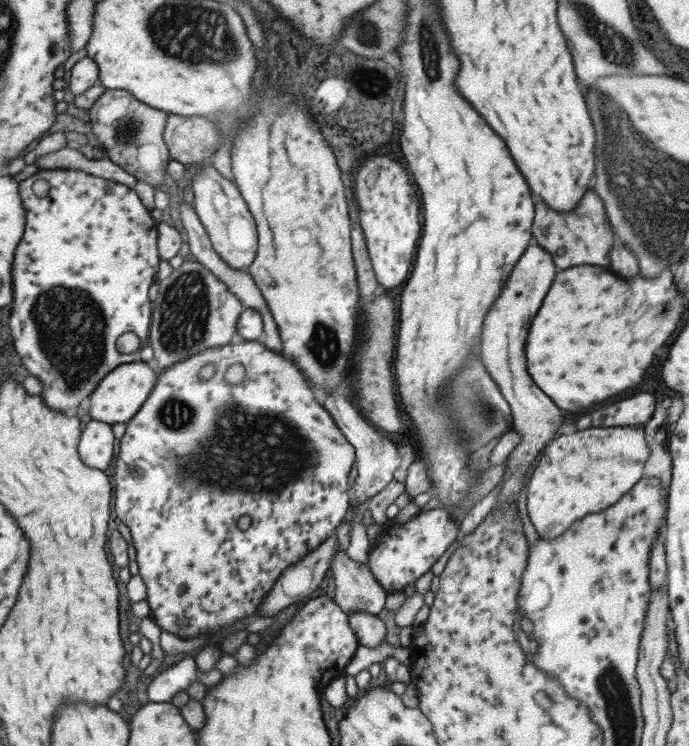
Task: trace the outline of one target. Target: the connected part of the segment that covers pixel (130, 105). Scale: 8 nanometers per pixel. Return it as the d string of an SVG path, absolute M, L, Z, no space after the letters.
M107 89L89 108L92 133L101 143L105 158L121 166L125 172L134 176L135 180L143 180L154 189L163 184L163 174L170 157L162 138L167 116L167 113L142 104L129 95L129 92L121 89Z

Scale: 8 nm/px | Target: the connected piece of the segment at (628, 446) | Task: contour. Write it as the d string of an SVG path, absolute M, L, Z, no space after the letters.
M639 425L607 428L607 432L605 428L589 427L575 431L575 434L569 434L569 436L555 438L553 442L546 444L542 451L543 455L537 462L527 484L526 511L538 538L545 538L545 540L561 536L585 514L591 514L615 504L623 492L631 490L633 484L644 476L643 464L649 456L643 426Z

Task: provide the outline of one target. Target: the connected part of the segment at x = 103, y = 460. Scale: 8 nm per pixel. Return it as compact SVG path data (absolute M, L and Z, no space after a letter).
M91 419L80 432L77 456L85 466L103 471L113 458L113 444L111 425Z

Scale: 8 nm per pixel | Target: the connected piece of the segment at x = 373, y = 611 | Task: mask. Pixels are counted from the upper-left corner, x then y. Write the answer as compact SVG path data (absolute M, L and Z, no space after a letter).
M339 549L332 558L330 570L335 585L332 601L343 613L377 615L384 608L388 593L374 580L374 576L365 566L350 560Z

